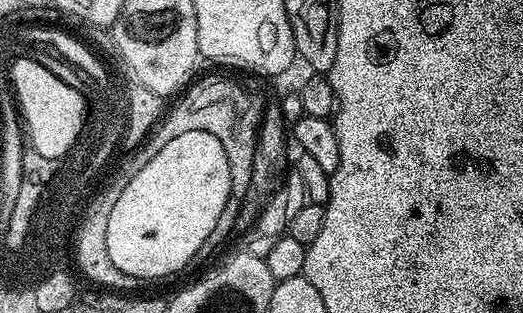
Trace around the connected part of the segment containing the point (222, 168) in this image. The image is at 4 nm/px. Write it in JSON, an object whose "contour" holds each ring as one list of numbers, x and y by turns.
{"contour":[[204,130,190,131,178,135,168,142,138,173,117,199,113,212,109,215,105,243,116,263,125,270,146,275,150,282,156,282,162,276,171,276,174,272,183,272,188,262,201,248,205,238,213,231,213,226,224,219,231,195,231,171,229,158,225,158,225,146,217,138]]}

